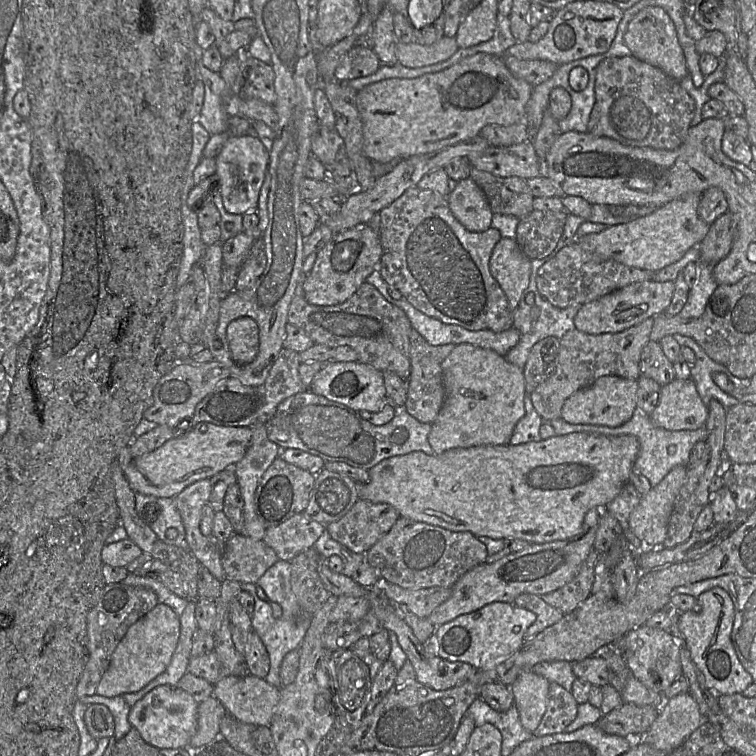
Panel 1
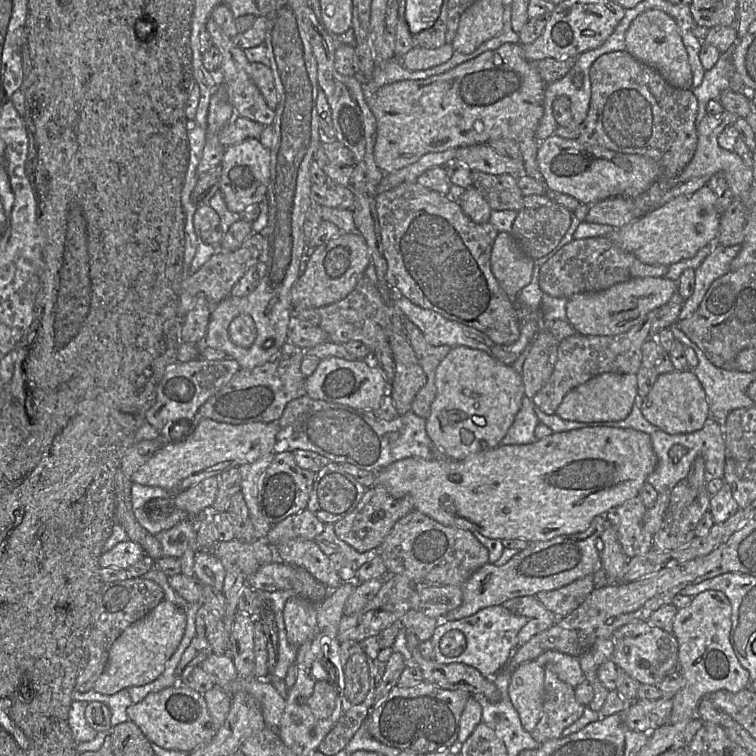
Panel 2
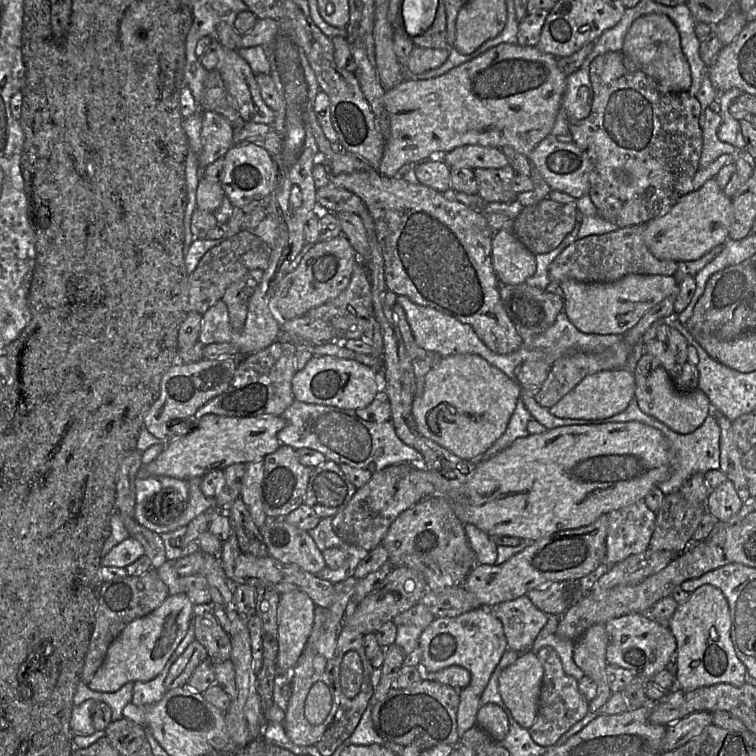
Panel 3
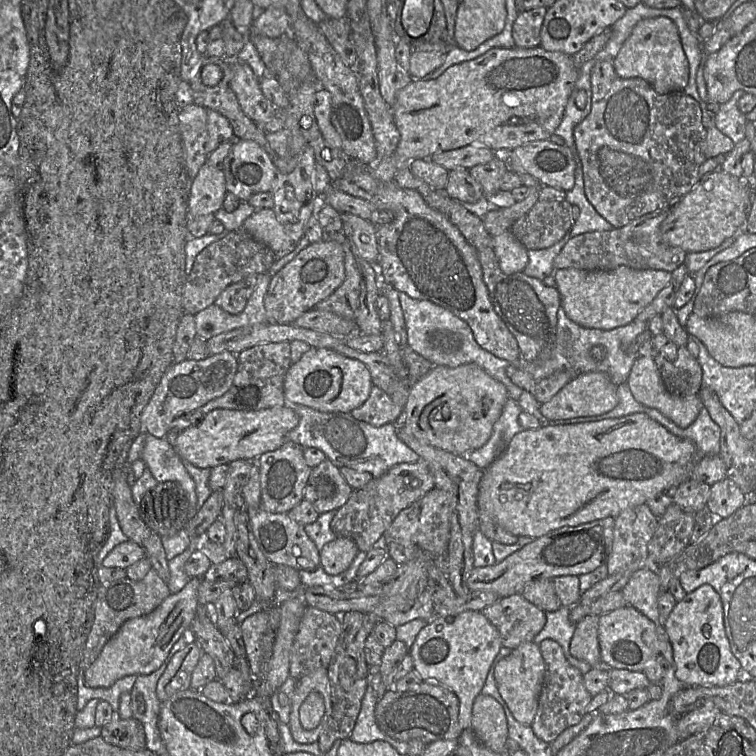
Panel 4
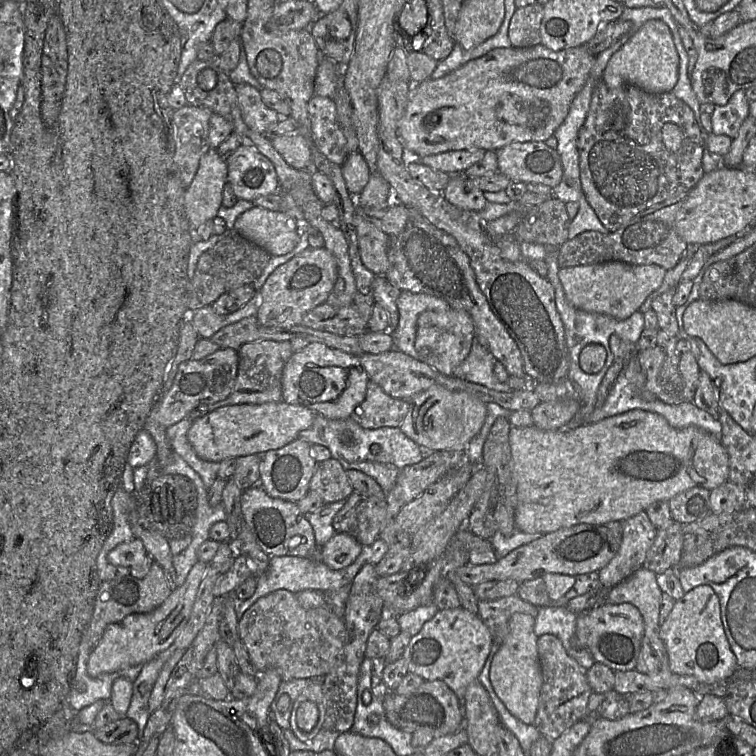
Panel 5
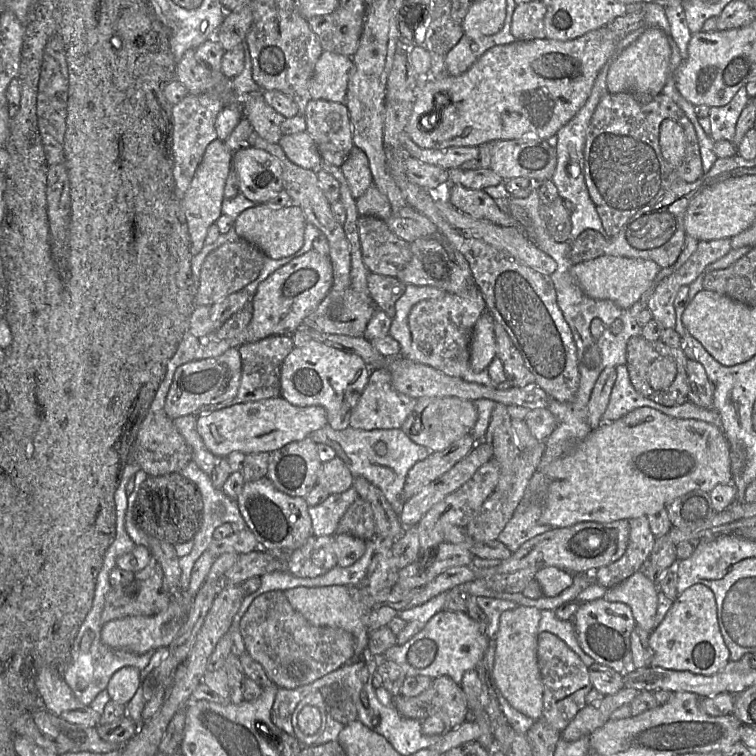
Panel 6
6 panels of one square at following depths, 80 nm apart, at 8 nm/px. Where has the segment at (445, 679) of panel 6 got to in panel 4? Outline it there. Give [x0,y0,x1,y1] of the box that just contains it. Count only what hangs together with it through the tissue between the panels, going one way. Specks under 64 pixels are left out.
[375,681,462,745]

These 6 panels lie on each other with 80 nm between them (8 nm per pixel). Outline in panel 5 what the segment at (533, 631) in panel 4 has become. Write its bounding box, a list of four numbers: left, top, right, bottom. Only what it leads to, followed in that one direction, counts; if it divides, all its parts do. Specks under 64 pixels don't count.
[478,594,539,644]

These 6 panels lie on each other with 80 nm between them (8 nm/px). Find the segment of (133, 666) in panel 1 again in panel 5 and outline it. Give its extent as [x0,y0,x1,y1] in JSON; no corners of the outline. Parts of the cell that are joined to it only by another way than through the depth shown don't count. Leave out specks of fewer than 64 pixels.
[87,561,208,678]

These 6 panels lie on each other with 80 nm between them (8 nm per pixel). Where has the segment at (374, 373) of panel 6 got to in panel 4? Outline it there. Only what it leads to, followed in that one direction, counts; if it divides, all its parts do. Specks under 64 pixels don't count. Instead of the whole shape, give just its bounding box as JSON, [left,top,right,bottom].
[351,385,403,427]

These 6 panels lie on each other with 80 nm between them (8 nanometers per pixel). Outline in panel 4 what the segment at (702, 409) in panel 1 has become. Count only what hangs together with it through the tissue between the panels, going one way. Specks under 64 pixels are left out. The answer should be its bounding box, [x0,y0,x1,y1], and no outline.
[626,357,703,428]

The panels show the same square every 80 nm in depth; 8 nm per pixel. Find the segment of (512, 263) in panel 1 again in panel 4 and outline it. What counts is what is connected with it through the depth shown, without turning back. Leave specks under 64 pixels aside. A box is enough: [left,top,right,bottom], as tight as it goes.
[493,231,528,274]

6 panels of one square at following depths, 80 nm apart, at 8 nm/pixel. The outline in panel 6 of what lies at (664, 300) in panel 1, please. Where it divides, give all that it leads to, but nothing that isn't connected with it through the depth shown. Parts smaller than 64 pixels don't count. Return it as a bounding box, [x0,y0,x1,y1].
[570,256,661,308]

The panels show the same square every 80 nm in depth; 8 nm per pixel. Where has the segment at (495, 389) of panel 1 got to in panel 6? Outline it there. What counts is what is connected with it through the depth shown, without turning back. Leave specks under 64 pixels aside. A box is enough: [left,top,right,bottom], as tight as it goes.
[401,397,478,452]

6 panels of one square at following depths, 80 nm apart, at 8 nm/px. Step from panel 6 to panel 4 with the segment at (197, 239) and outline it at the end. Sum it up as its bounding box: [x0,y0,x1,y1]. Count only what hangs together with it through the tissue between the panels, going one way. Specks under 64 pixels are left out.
[188,163,227,217]

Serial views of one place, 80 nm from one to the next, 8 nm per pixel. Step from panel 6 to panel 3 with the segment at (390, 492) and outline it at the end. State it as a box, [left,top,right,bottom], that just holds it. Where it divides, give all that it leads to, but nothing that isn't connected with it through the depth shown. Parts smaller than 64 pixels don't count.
[277,401,423,472]

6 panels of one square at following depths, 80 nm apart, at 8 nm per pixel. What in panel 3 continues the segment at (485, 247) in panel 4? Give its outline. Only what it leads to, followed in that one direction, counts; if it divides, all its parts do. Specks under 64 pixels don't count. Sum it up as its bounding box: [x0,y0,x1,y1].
[499,282,563,340]

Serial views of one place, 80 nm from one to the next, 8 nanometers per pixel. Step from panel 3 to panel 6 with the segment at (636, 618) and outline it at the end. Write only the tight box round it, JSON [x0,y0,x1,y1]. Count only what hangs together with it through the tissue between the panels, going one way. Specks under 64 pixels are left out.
[572,598,636,673]

